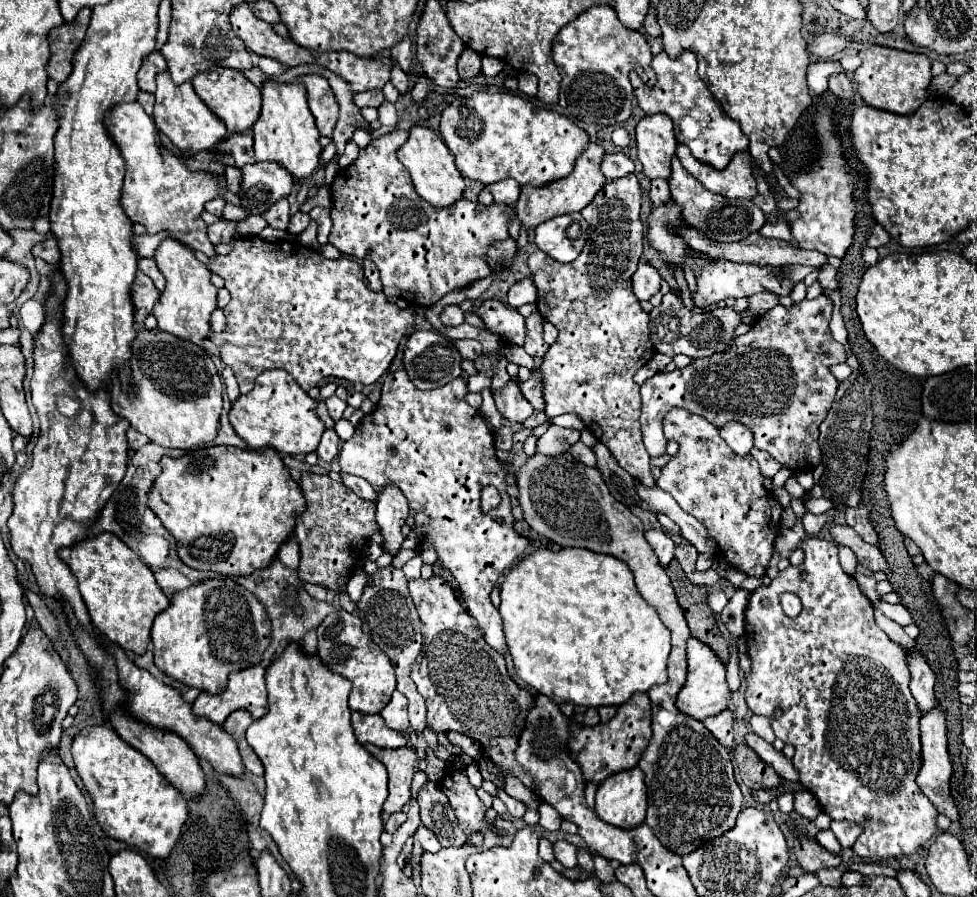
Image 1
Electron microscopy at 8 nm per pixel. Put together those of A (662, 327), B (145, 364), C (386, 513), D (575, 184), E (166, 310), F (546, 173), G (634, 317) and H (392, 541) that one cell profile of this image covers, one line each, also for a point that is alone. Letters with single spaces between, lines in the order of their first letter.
A
B
C H
D
E
F
G

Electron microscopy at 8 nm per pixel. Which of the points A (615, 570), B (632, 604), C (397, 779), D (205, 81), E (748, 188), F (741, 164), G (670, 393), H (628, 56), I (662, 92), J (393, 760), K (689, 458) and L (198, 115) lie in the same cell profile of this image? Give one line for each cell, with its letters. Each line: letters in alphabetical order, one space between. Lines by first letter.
A B
C J
D
E F
G
H
I
K
L

